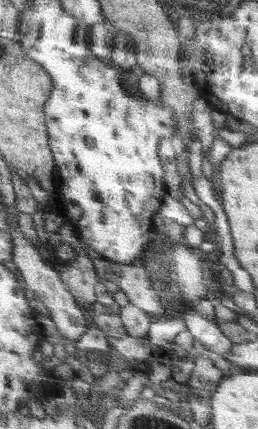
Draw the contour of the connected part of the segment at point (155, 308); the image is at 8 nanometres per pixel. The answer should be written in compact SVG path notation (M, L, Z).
M102 258L96 259L94 263L98 274L103 274L105 280L115 282L127 294L131 303L150 315L165 314L165 306L155 284L151 282L144 260L127 264Z

